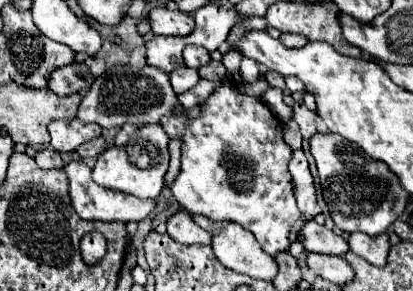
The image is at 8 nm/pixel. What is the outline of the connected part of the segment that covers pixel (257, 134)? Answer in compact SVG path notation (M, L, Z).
M224 83L202 103L200 117L188 119L184 113L180 113L170 115L168 119L160 121L160 125L170 137L182 137L184 141L182 167L174 183L170 185L170 191L188 213L200 213L212 221L232 221L242 225L258 239L262 249L272 257L290 249L290 245L298 239L298 233L304 227L306 219L302 217L294 199L292 175L288 173L292 149L282 137L284 125L276 121L264 101L260 105L260 97L242 95L234 85Z

